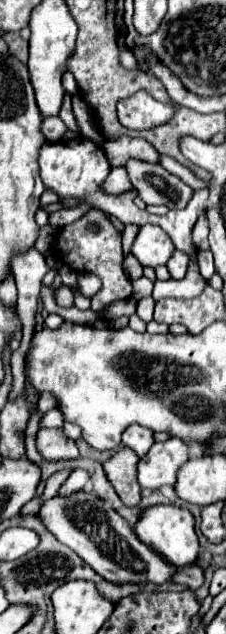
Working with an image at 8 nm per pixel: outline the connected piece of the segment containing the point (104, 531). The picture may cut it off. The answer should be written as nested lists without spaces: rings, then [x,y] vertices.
[[[84,490],[66,498],[46,500],[40,508],[40,518],[62,544],[72,548],[96,574],[100,574],[110,584],[164,584],[170,582],[178,572],[152,550],[146,550],[146,546],[134,538],[130,524],[110,504]]]

